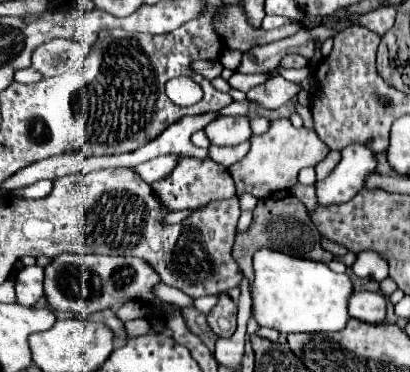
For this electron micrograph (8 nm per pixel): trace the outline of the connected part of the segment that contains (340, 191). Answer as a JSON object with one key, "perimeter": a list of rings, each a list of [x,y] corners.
{"perimeter":[[[361,144],[341,150],[341,162],[325,178],[315,182],[319,204],[339,204],[351,200],[363,186],[371,172],[377,170],[375,154]]]}

